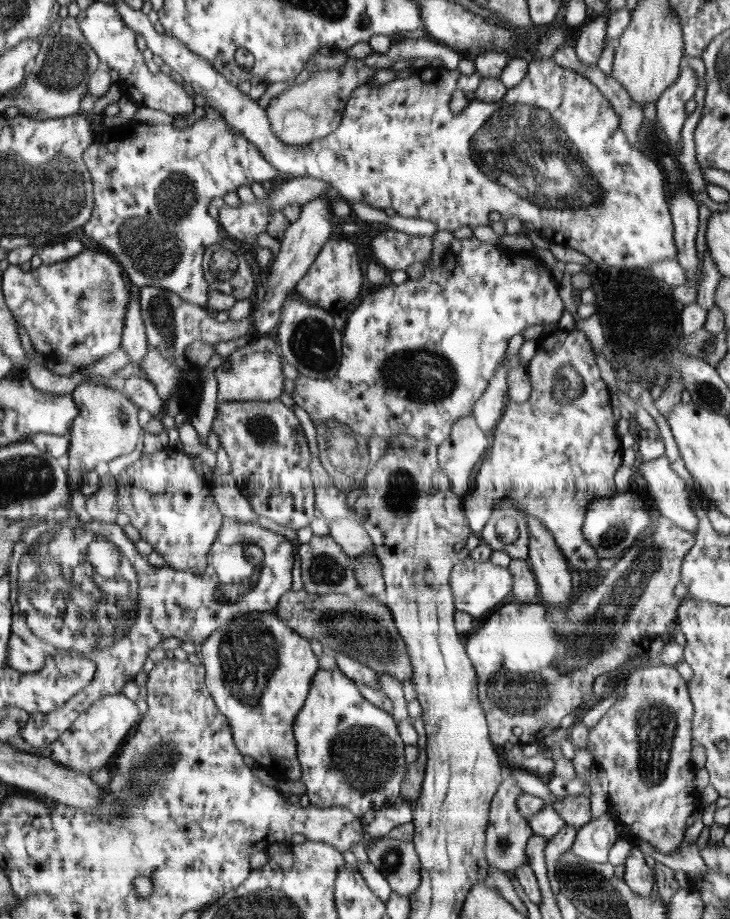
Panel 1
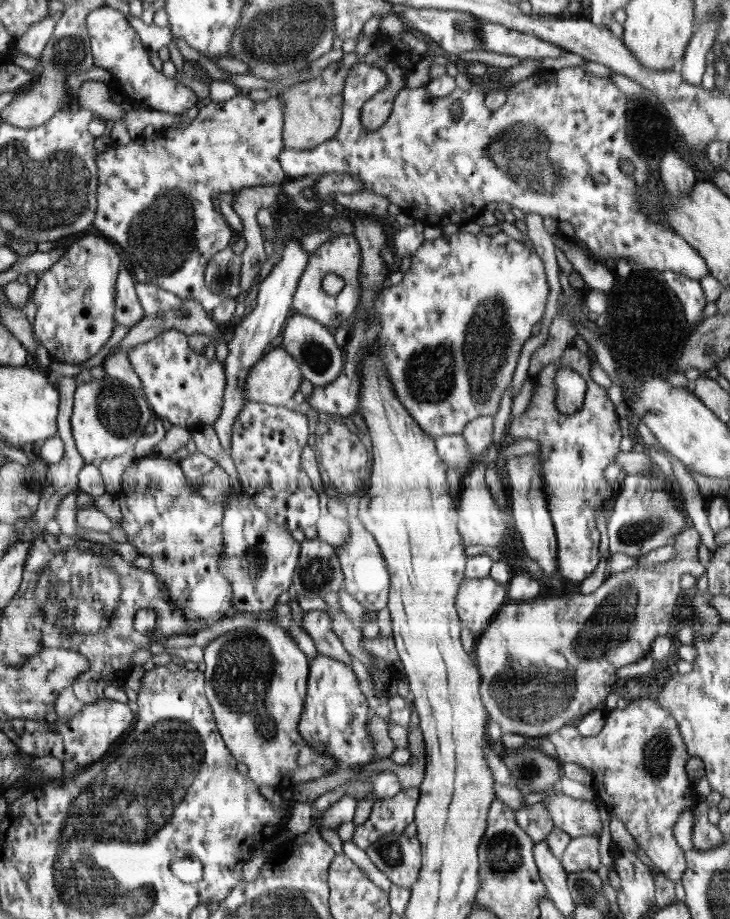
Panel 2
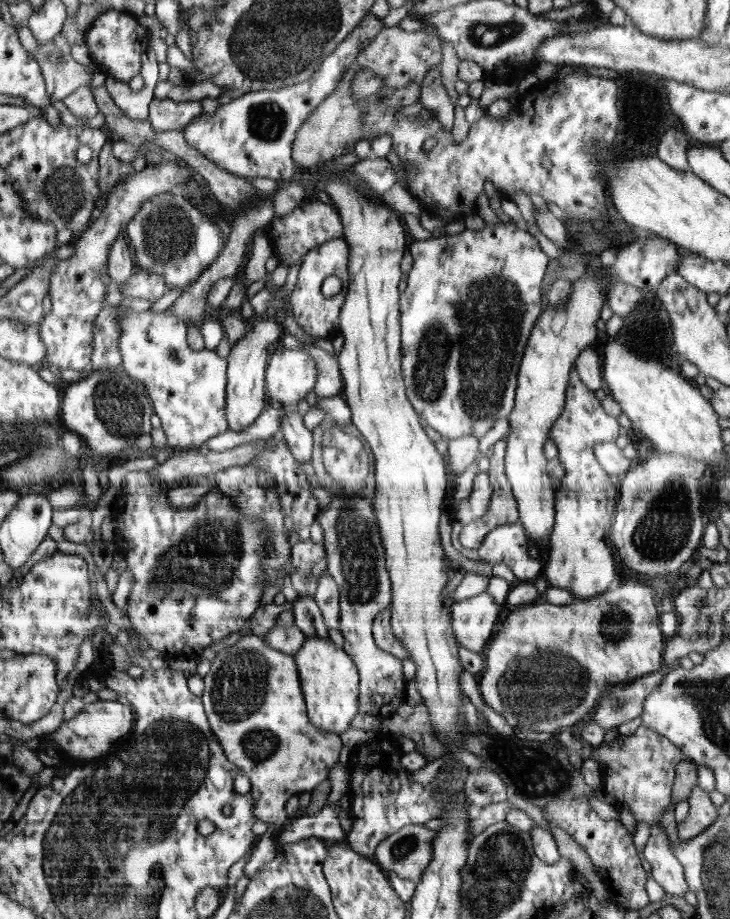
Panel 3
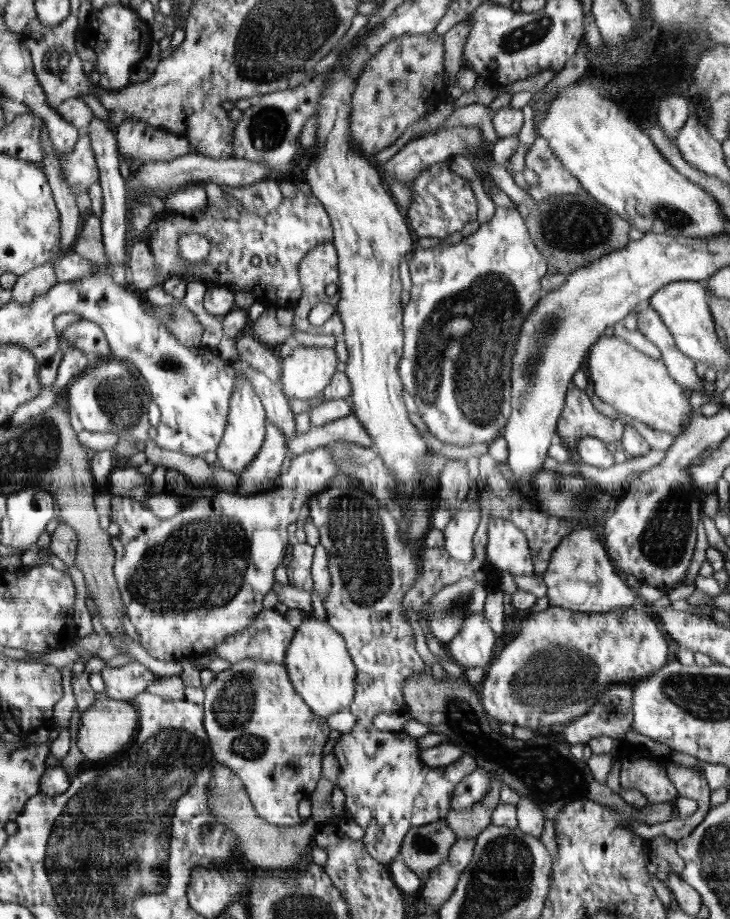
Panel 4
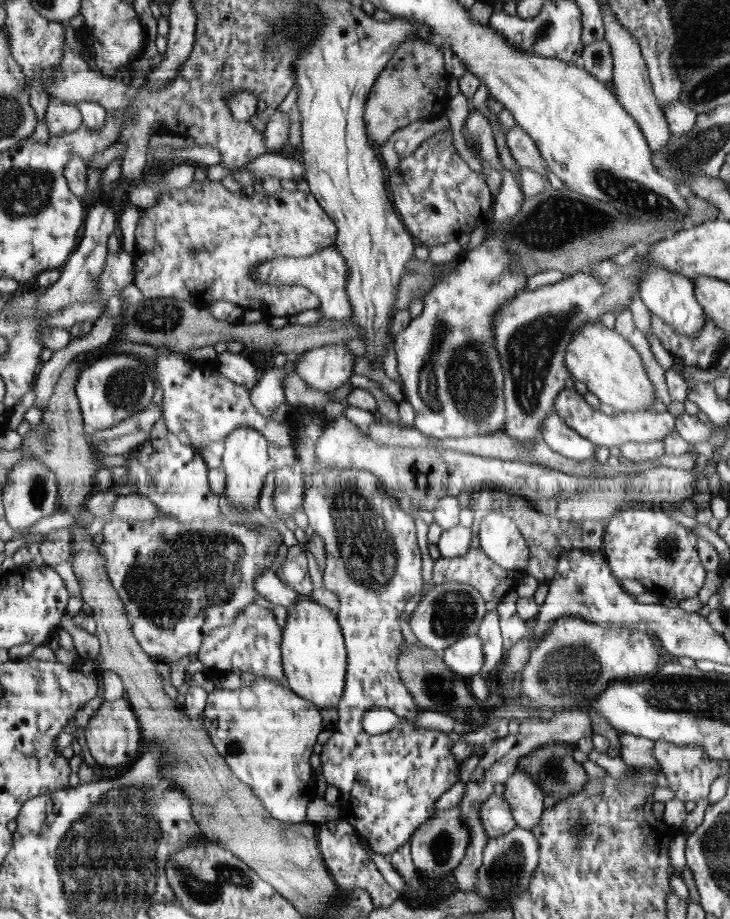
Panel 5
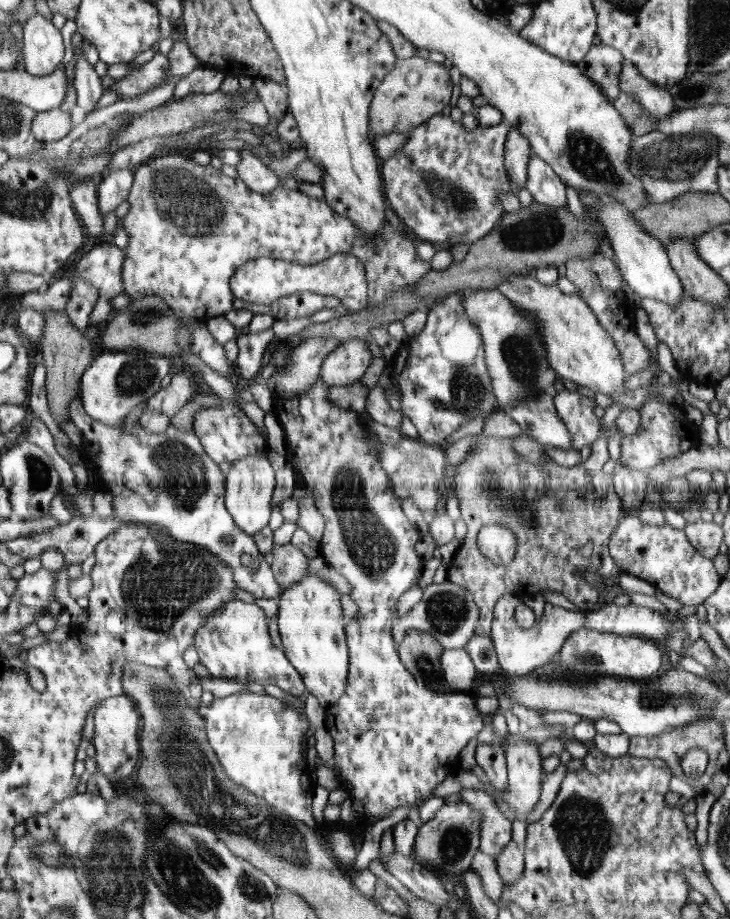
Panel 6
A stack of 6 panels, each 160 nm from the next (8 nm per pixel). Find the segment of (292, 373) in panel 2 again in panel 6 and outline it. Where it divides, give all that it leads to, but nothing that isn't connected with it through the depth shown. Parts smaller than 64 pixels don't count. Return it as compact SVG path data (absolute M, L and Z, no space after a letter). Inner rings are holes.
M354 338L332 349L322 361L319 378L330 387L344 387L364 376L372 354L365 340Z

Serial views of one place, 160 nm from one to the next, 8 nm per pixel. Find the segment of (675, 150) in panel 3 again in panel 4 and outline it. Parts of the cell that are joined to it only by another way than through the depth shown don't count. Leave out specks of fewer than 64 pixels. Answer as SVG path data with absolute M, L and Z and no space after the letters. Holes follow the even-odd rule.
M674 93L660 101L657 120L668 139L676 140L678 131L688 121L690 106L689 98Z

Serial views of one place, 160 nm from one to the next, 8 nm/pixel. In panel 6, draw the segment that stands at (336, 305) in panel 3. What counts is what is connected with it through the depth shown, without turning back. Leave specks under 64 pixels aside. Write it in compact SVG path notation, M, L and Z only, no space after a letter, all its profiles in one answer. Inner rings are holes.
M336 254L335 257L314 266L261 257L239 267L235 277L231 279L231 289L236 297L258 305L270 305L282 296L306 290L325 297L339 298L340 304L353 312L364 311L370 301L364 264L352 254Z

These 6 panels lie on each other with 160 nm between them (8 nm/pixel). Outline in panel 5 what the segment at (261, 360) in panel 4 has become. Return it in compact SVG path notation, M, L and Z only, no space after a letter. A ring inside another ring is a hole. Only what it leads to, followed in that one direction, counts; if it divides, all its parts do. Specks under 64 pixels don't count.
M295 372L283 378L283 392L286 401L297 408L314 408L320 413L330 414L333 419L343 416L348 401L334 402L329 392L310 388Z

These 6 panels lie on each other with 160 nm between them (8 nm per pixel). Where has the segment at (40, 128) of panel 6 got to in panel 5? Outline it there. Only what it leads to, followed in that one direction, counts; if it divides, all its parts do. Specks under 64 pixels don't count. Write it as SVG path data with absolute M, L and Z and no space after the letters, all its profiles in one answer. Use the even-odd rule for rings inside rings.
M50 102L46 111L46 126L50 136L62 137L75 132L83 124L76 105Z

